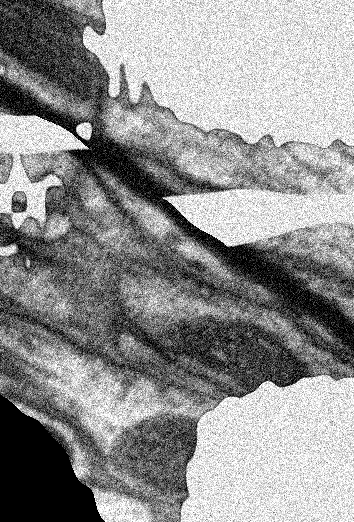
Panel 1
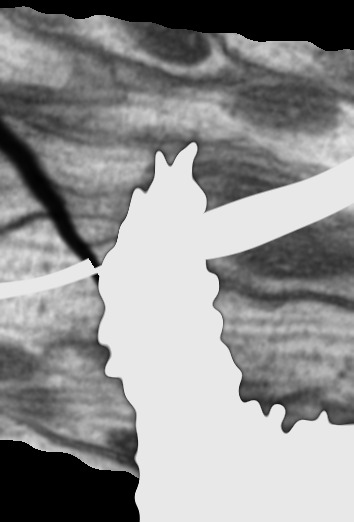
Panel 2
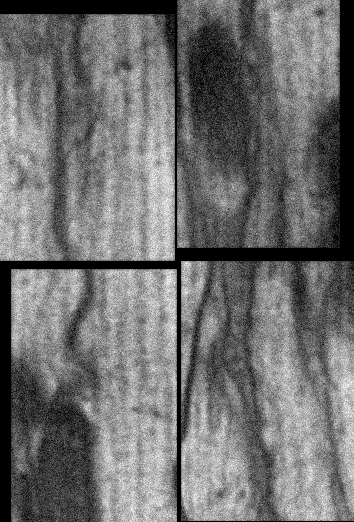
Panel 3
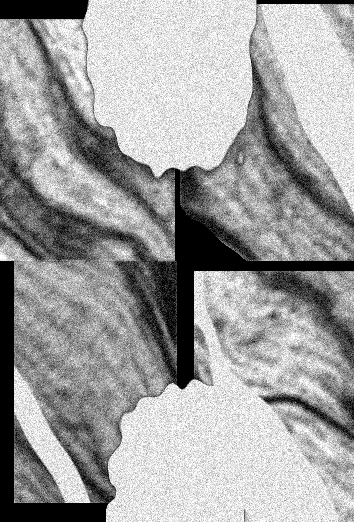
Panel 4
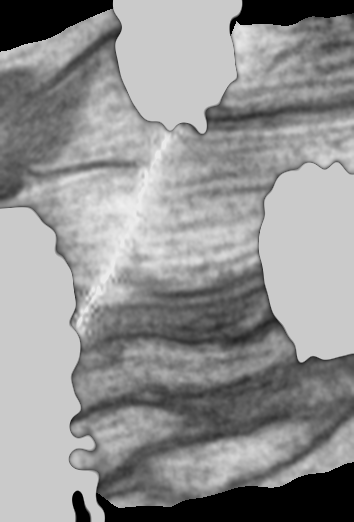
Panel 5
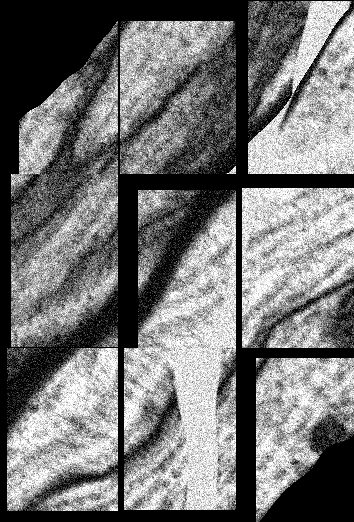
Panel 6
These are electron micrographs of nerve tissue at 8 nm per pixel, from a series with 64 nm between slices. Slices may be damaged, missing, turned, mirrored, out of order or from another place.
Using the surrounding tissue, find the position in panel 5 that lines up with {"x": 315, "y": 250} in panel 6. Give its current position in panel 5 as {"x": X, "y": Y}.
{"x": 59, "y": 216}

